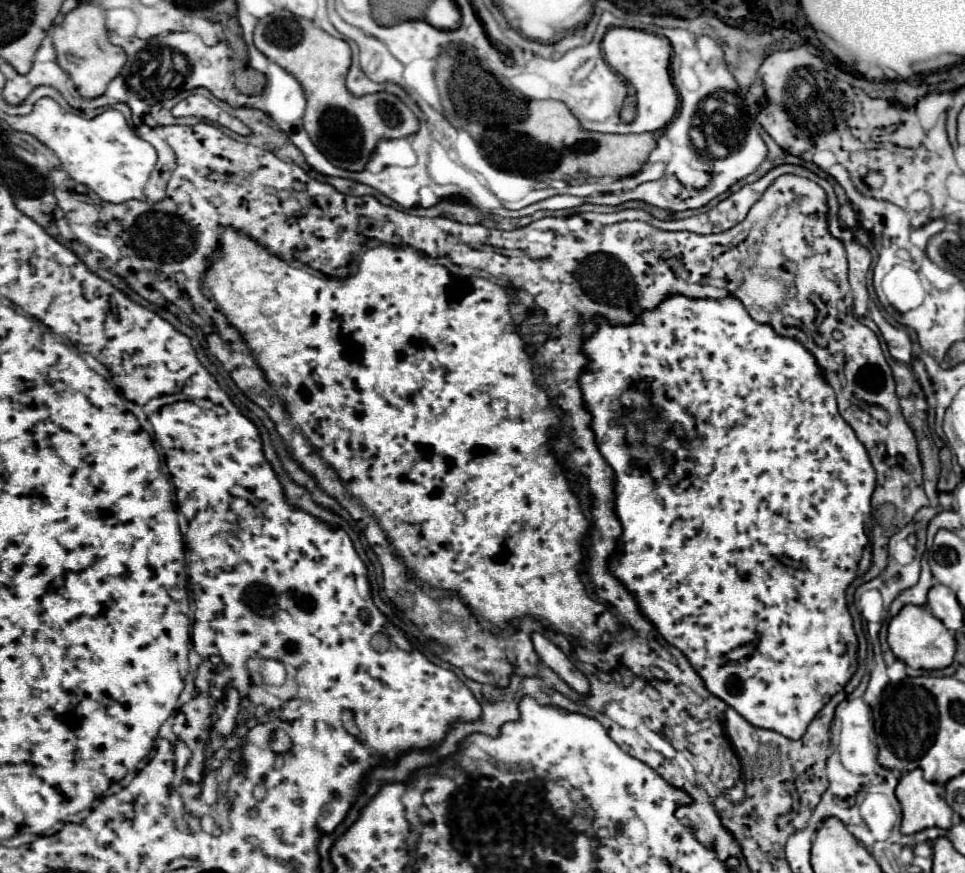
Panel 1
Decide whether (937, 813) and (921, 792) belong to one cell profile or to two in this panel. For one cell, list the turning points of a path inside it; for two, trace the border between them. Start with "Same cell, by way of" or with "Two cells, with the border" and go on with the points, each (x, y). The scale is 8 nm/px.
Same cell, by way of (931, 808)

